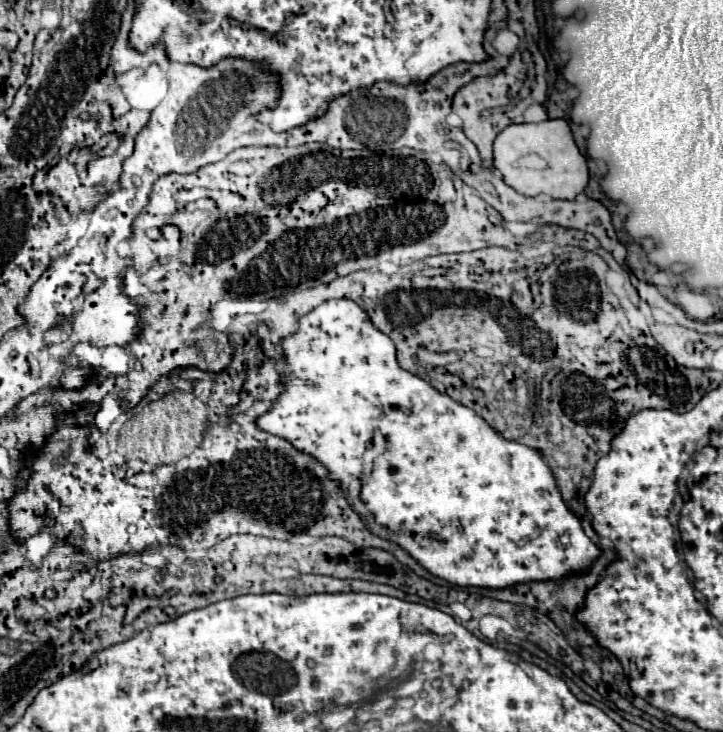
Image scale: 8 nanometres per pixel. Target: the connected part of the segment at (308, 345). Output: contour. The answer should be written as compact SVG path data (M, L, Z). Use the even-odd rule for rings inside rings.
M350 299L324 301L316 309L312 309L304 317L300 317L296 333L284 337L284 341L280 345L284 351L282 391L280 391L278 399L272 403L272 407L256 419L256 425L260 429L264 429L266 433L272 433L272 435L278 435L278 437L290 441L298 451L316 457L316 461L320 461L328 469L328 477L332 477L334 481L340 483L340 489L342 489L346 501L360 515L364 525L368 525L368 529L374 535L400 545L432 575L446 579L448 583L460 585L460 587L504 589L504 587L530 583L530 581L560 581L572 573L576 573L576 575L586 573L586 571L590 571L592 563L600 557L600 549L590 541L590 537L586 537L586 533L580 525L580 519L566 507L564 499L560 497L556 477L554 477L550 465L546 463L546 459L542 457L542 453L528 447L528 445L522 445L518 441L504 439L480 415L476 415L476 411L472 411L472 409L464 407L462 403L450 399L448 395L440 393L438 389L434 389L428 381L420 379L418 375L404 371L396 361L396 347L394 347L392 339L386 333L378 331L370 323L364 309L360 309L360 305L356 305L354 301L350 301ZM380 441L388 441L388 449L376 451L376 445L380 445Z

